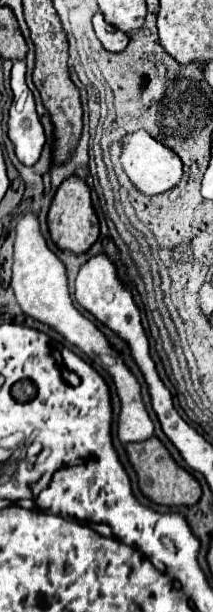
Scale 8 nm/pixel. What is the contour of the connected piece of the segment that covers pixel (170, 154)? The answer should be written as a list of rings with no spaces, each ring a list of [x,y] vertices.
[[[136,131],[136,133],[130,133],[124,137],[120,163],[122,163],[122,169],[126,171],[128,179],[144,195],[160,195],[160,193],[168,191],[170,187],[174,187],[182,177],[180,157],[172,149],[162,147],[162,143],[152,139],[148,131]]]

